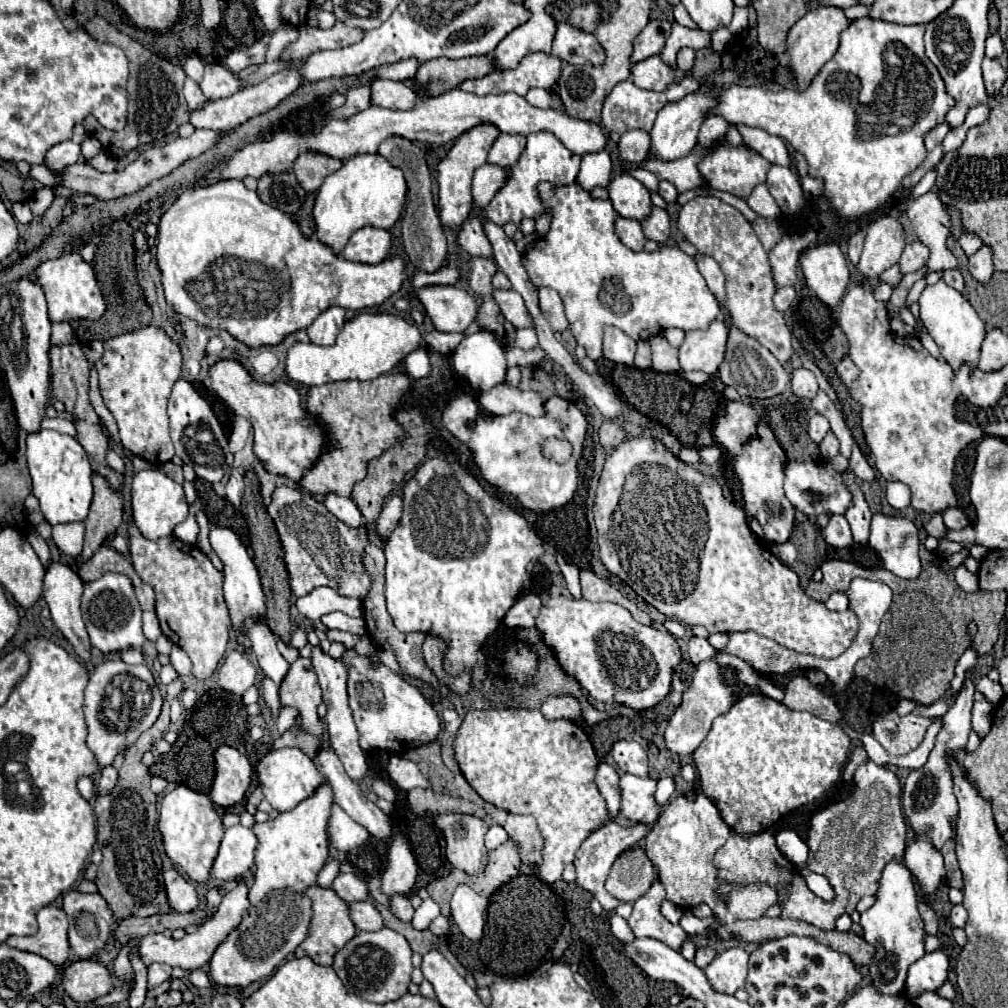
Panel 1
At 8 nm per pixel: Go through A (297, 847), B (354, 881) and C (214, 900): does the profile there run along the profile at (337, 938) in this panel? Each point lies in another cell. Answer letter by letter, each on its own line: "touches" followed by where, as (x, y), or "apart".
A: touches (311, 917)
B: touches (338, 895)
C: apart

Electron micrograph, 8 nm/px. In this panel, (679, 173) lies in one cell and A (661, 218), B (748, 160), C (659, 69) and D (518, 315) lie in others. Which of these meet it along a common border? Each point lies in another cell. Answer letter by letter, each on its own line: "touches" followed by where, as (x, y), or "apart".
A: apart
B: touches (698, 165)
C: apart
D: apart

